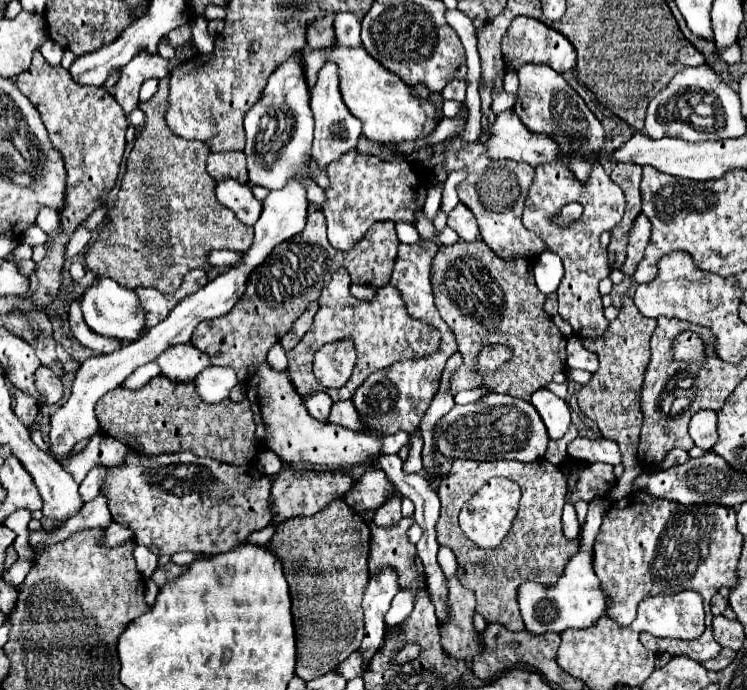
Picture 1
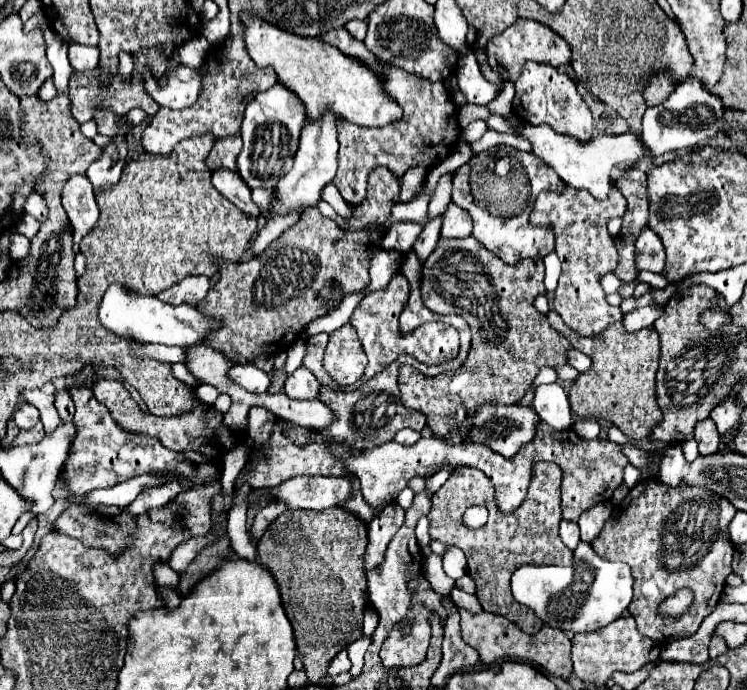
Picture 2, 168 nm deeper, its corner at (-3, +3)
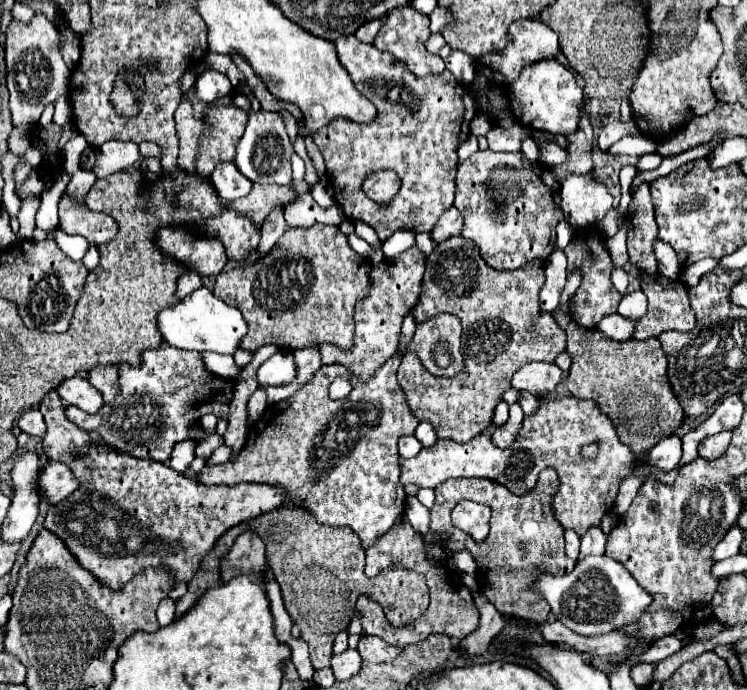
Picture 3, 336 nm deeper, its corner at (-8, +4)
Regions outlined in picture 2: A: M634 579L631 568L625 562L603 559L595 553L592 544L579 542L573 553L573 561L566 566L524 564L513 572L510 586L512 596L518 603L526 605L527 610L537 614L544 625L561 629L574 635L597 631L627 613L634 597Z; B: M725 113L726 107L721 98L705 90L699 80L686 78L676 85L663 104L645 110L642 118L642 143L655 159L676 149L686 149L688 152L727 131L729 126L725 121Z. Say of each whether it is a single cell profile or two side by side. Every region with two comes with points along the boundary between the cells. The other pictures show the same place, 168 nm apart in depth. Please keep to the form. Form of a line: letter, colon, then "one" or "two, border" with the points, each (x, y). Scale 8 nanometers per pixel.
A: one
B: one

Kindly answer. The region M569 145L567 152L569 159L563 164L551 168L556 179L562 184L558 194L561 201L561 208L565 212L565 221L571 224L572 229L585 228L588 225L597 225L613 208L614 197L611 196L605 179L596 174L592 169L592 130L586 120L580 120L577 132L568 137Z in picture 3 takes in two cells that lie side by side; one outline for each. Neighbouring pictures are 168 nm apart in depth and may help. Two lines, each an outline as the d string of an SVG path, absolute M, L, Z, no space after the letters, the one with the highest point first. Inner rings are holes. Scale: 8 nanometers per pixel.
M580 120L577 132L568 137L569 145L567 152L569 159L563 164L551 168L551 171L556 176L556 179L562 183L567 173L587 174L593 167L592 164L592 130L590 124L586 120Z
M594 170L587 174L567 173L561 184L561 208L572 229L597 225L613 208L614 197L605 179Z

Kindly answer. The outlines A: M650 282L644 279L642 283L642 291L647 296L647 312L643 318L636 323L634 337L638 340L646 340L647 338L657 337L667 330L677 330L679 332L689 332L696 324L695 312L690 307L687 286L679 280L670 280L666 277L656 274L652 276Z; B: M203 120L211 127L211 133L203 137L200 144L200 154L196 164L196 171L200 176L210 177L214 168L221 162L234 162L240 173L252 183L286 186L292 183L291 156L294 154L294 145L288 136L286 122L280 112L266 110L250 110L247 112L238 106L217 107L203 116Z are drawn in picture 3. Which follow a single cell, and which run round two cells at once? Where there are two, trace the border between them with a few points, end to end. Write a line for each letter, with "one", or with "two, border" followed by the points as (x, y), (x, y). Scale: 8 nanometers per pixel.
A: one
B: two, border (248, 112), (246, 125), (235, 147), (233, 160)

